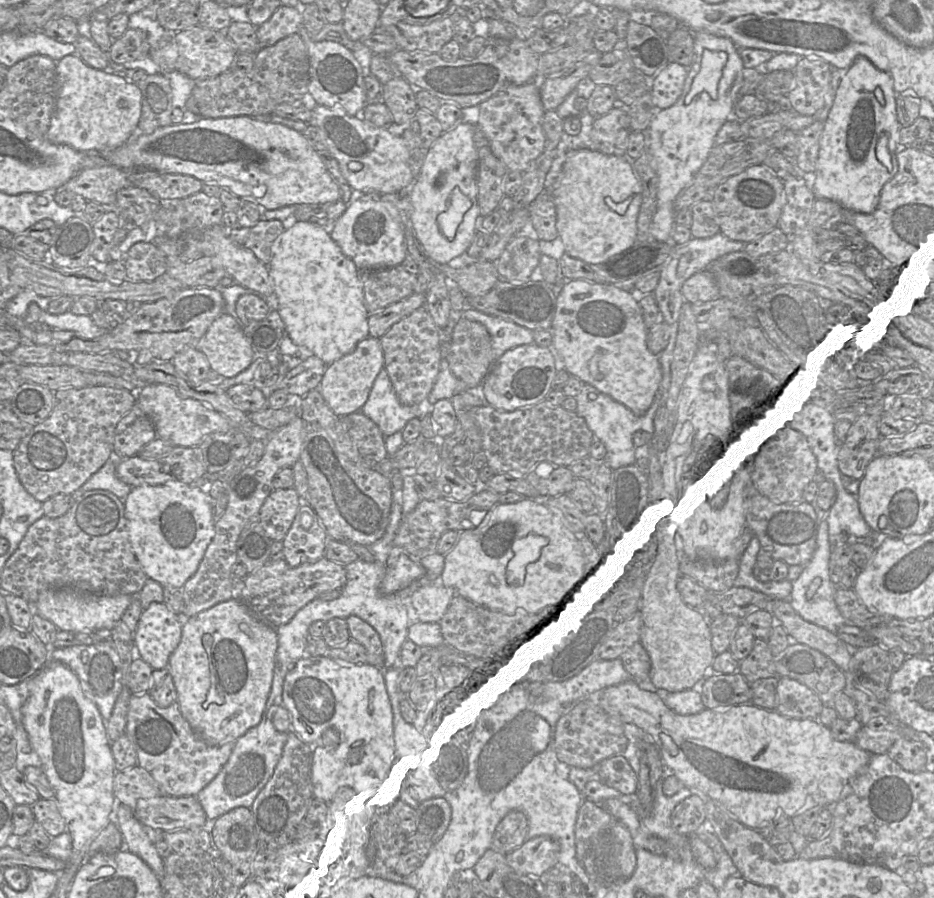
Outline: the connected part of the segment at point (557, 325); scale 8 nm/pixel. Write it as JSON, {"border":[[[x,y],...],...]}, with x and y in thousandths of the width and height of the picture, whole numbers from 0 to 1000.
{"border":[[[611,312],[604,316],[596,330],[595,347],[588,369],[591,373],[592,388],[604,401],[605,413],[610,419],[616,419],[624,427],[637,431],[672,454],[679,462],[687,463],[699,449],[709,422],[704,399],[692,384],[694,367],[688,357],[684,336],[675,324],[627,312]]]}

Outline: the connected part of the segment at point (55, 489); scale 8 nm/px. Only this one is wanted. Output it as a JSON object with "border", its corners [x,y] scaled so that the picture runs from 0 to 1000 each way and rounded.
{"border":[[[110,429],[64,433],[58,437],[58,442],[59,451],[52,464],[37,473],[14,504],[21,537],[43,559],[61,550],[80,548],[118,511],[122,504],[125,472],[147,449],[147,437]]]}

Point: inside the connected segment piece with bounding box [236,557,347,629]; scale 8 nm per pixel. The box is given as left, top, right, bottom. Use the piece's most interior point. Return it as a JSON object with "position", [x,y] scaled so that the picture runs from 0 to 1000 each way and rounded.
{"position":[294,659]}

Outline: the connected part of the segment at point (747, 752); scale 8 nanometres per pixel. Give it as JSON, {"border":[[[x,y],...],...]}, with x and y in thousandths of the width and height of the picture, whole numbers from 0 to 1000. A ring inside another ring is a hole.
{"border":[[[672,757],[667,761],[649,765],[642,769],[632,773],[628,778],[640,784],[650,795],[662,801],[666,805],[678,805],[690,813],[699,824],[703,832],[709,849],[715,855],[719,863],[723,863],[730,873],[738,879],[745,879],[755,886],[771,893],[777,901],[786,909],[792,916],[805,923],[812,923],[817,920],[822,920],[824,915],[831,910],[850,910],[853,905],[863,900],[879,896],[891,899],[897,893],[907,882],[907,874],[910,869],[930,849],[933,840],[920,833],[913,825],[897,825],[889,814],[889,811],[875,805],[870,801],[850,801],[836,796],[831,791],[822,791],[812,787],[804,782],[778,787],[771,787],[768,790],[755,788],[744,795],[729,796],[725,795],[715,788],[707,776],[696,769],[685,766],[678,757]],[[712,816],[716,818],[725,832],[725,840],[718,839],[711,832],[708,826],[707,817]]]}

